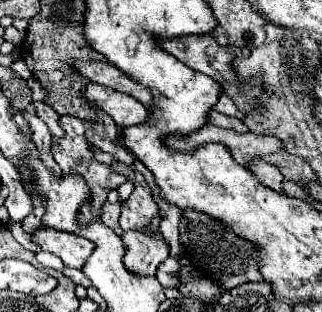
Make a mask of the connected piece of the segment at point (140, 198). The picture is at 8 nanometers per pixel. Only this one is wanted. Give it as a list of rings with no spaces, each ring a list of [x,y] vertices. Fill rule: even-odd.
[[[135,172],[135,190],[125,202],[121,202],[119,226],[123,230],[133,230],[133,228],[145,230],[149,226],[149,218],[157,214],[159,214],[159,208],[149,192],[147,182],[139,172]]]

